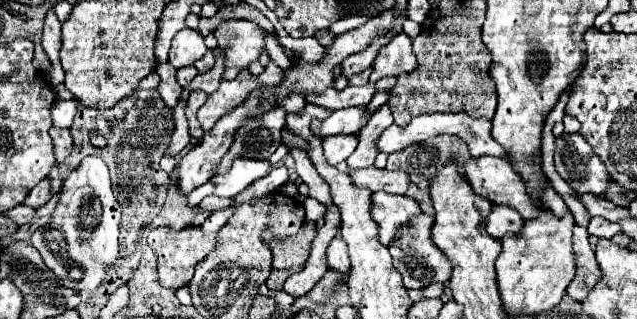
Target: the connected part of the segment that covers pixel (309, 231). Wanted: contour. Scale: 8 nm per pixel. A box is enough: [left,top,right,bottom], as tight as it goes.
[262,221,316,289]

